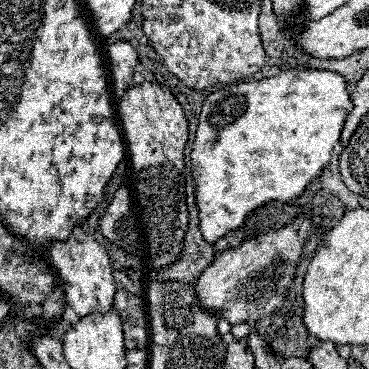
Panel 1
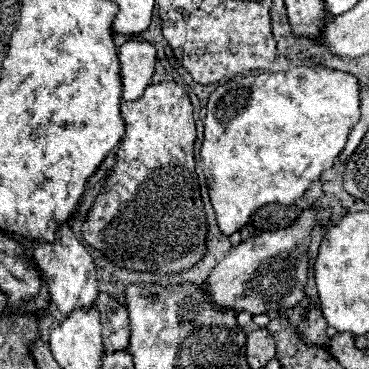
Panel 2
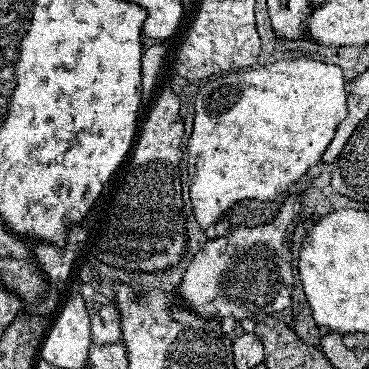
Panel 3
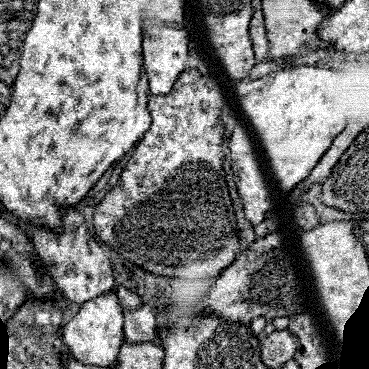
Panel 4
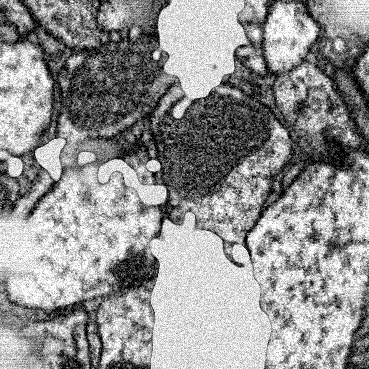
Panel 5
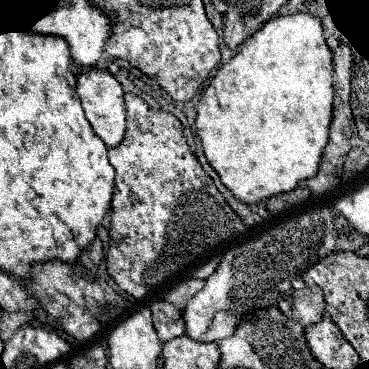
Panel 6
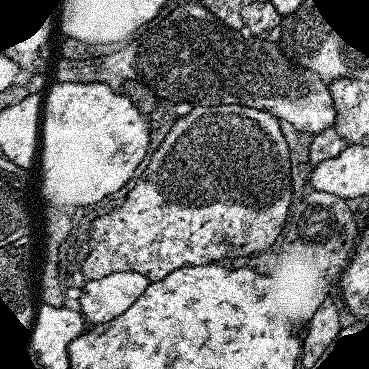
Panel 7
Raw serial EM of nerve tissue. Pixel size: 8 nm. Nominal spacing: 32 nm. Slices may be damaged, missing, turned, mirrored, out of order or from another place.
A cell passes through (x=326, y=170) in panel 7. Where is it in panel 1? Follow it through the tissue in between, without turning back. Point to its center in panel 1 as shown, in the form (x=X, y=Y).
(x=94, y=345)

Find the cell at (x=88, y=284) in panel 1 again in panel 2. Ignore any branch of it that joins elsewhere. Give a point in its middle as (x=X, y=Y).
(x=71, y=273)

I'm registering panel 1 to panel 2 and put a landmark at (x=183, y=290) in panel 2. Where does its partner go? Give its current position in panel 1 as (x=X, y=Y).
(x=168, y=294)

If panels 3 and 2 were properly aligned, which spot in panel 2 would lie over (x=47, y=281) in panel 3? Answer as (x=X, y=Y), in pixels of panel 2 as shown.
(x=37, y=275)

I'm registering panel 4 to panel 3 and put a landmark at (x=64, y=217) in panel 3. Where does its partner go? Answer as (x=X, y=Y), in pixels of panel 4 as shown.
(x=62, y=206)

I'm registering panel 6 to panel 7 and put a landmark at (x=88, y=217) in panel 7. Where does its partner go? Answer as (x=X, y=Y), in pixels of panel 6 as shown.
(x=185, y=118)

